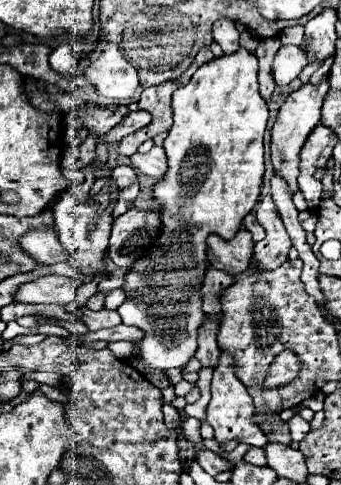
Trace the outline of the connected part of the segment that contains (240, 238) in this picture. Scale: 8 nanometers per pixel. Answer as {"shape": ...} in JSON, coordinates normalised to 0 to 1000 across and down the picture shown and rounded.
{"shape":[[[704,470],[674,495],[657,495],[639,482],[616,482],[604,491],[616,544],[639,557],[657,557],[663,565],[698,565],[727,553],[739,507],[739,482],[721,470]]]}

